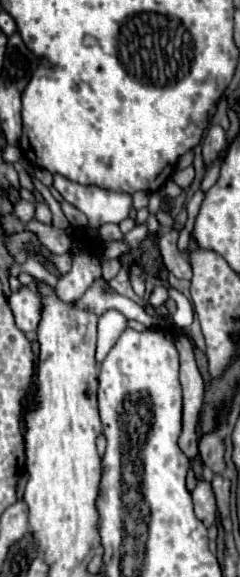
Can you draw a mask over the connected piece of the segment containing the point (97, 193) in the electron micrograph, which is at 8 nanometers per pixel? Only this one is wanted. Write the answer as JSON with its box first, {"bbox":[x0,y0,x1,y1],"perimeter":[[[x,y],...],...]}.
{"bbox":[54,175,132,227],"perimeter":[[[54,175],[54,187],[64,195],[64,201],[88,217],[88,227],[120,223],[128,217],[132,207],[132,197],[128,193],[114,193],[94,185],[72,183],[62,175]]]}

